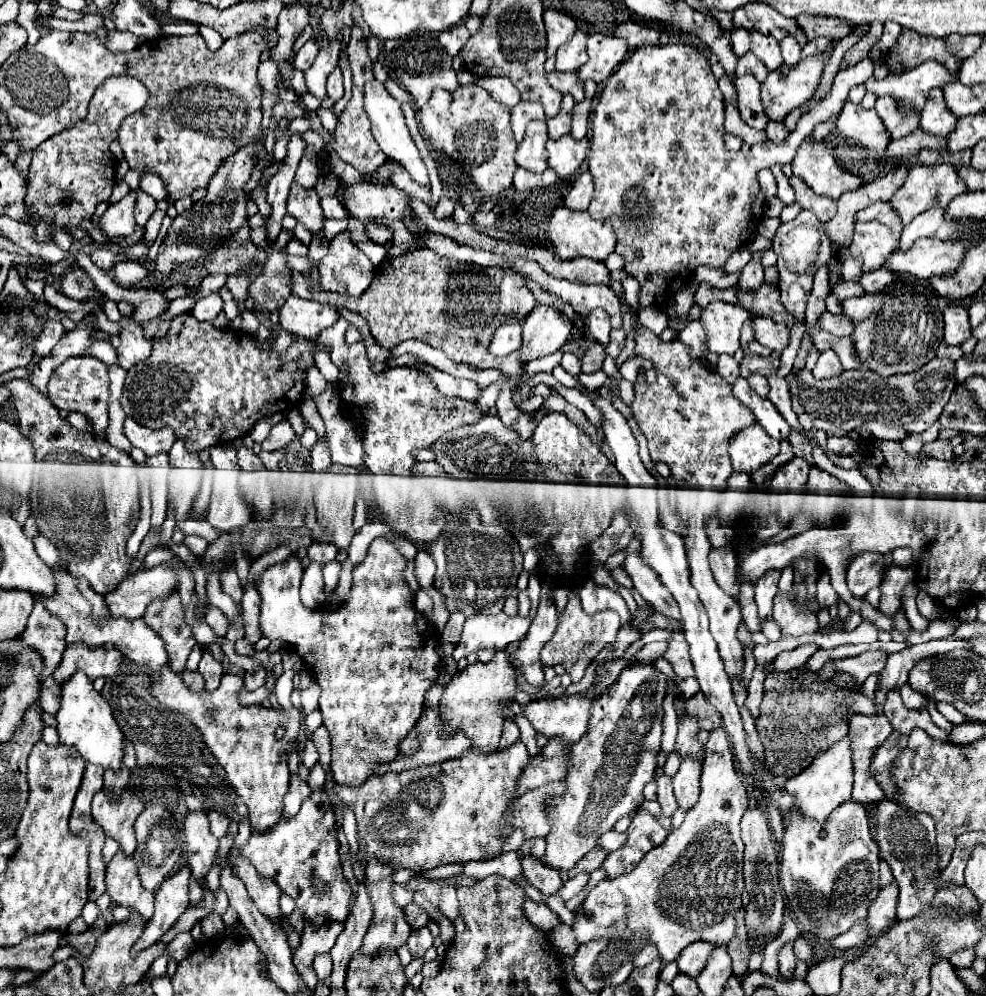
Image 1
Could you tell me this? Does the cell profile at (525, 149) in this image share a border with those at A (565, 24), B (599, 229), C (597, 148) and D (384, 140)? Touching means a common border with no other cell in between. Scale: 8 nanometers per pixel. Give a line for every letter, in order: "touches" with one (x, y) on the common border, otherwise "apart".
A: apart
B: apart
C: apart
D: apart

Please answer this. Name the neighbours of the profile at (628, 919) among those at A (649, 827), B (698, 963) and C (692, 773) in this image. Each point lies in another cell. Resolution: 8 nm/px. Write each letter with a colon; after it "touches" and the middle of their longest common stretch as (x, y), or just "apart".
A: touches (641, 858)
B: touches (692, 943)
C: touches (699, 787)

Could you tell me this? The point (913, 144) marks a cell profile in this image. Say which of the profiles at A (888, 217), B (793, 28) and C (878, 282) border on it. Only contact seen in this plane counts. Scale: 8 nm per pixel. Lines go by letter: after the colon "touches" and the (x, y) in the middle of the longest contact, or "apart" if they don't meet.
A: apart
B: apart
C: apart

